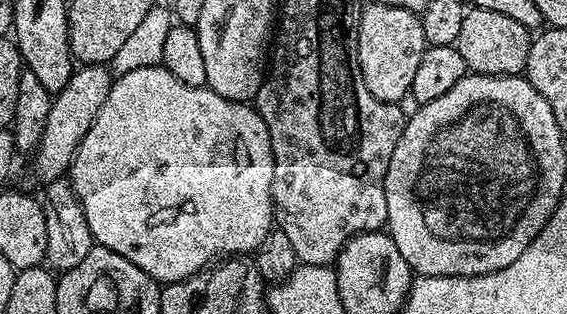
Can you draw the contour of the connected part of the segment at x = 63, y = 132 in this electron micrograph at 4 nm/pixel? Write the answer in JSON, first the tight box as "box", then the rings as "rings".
{"box":[32,64,114,184],"rings":[[[84,64],[73,69],[66,88],[53,97],[45,130],[34,151],[36,159],[32,162],[32,170],[41,184],[49,184],[67,175],[78,152],[78,144],[82,144],[82,136],[90,132],[90,124],[94,124],[102,104],[106,104],[106,96],[110,96],[113,81],[114,75],[107,65]]]}

